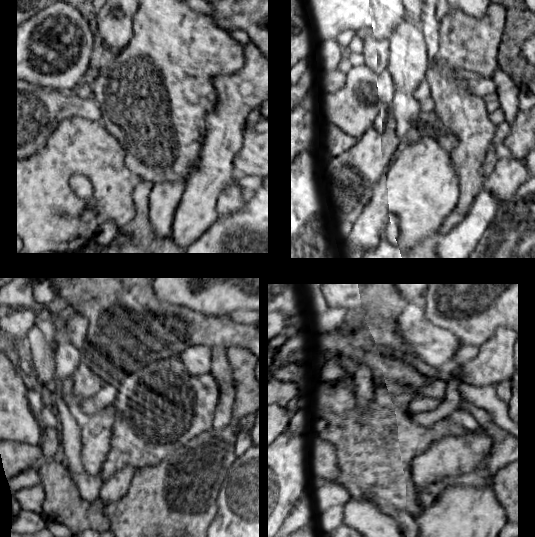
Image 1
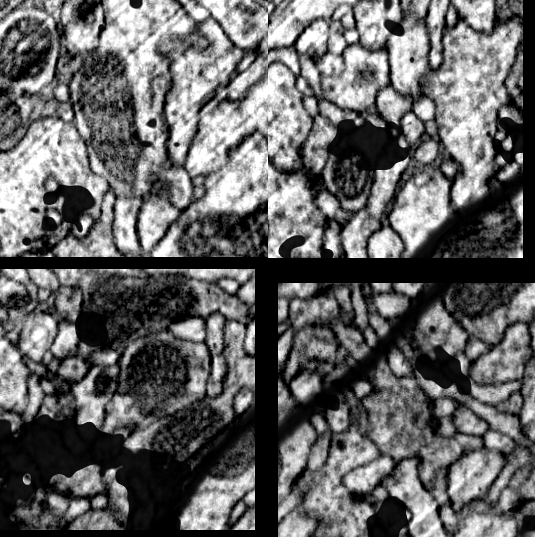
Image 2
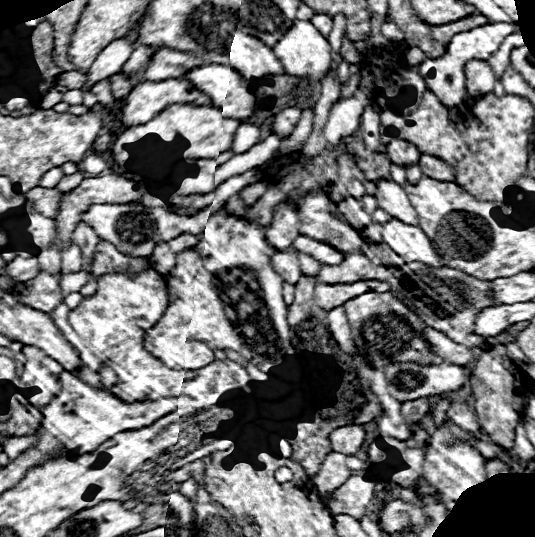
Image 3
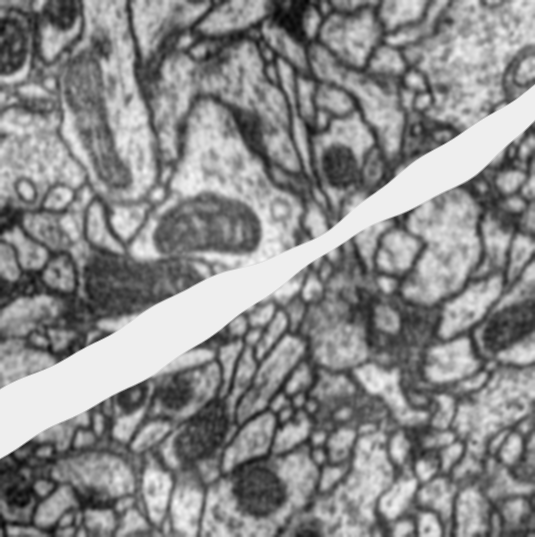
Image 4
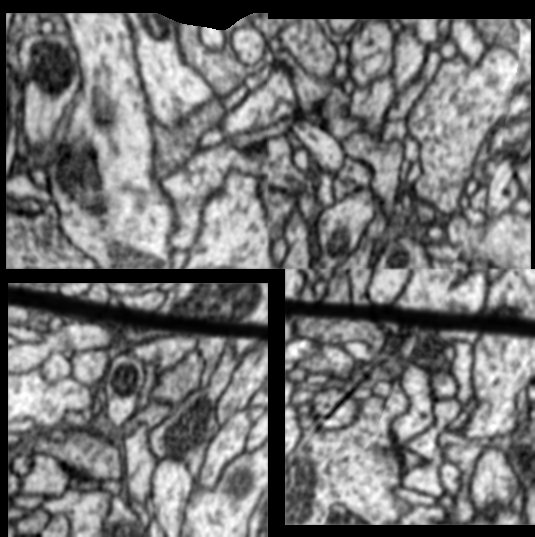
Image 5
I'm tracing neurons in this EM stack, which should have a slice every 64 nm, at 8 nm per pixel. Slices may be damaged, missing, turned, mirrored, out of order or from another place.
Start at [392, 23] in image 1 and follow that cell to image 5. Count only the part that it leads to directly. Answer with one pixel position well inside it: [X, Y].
[371, 58]

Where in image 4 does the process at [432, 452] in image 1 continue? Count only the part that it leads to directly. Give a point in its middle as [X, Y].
[473, 513]

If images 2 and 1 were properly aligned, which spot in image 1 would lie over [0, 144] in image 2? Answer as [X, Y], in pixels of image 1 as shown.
[24, 143]

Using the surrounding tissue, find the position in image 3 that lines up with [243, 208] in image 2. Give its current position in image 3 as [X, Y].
[220, 304]

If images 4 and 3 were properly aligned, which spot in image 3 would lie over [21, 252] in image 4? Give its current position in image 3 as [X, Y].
[336, 480]

